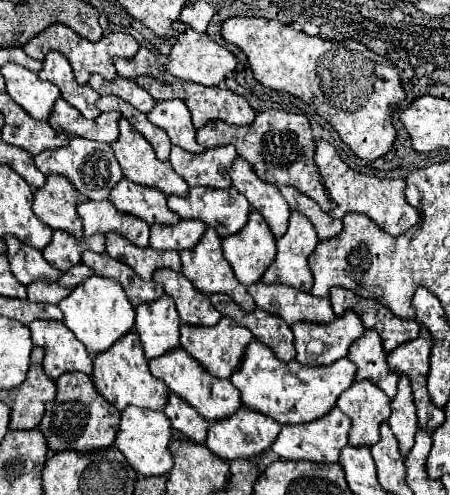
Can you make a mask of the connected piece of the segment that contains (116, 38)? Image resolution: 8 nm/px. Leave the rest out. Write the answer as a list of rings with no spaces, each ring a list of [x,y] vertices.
[[[56,23],[56,25],[50,25],[50,29],[44,29],[42,33],[38,33],[38,37],[34,37],[22,49],[26,51],[26,55],[30,55],[34,59],[40,59],[40,61],[44,59],[44,55],[48,51],[60,51],[70,61],[70,65],[74,69],[74,75],[76,75],[76,81],[78,83],[86,83],[92,73],[100,73],[106,81],[112,81],[116,77],[116,69],[114,69],[114,61],[112,59],[114,57],[130,59],[138,51],[138,47],[140,47],[138,41],[128,33],[110,33],[110,35],[104,35],[100,41],[92,43],[92,41],[80,37],[78,33],[74,33],[70,27]]]

